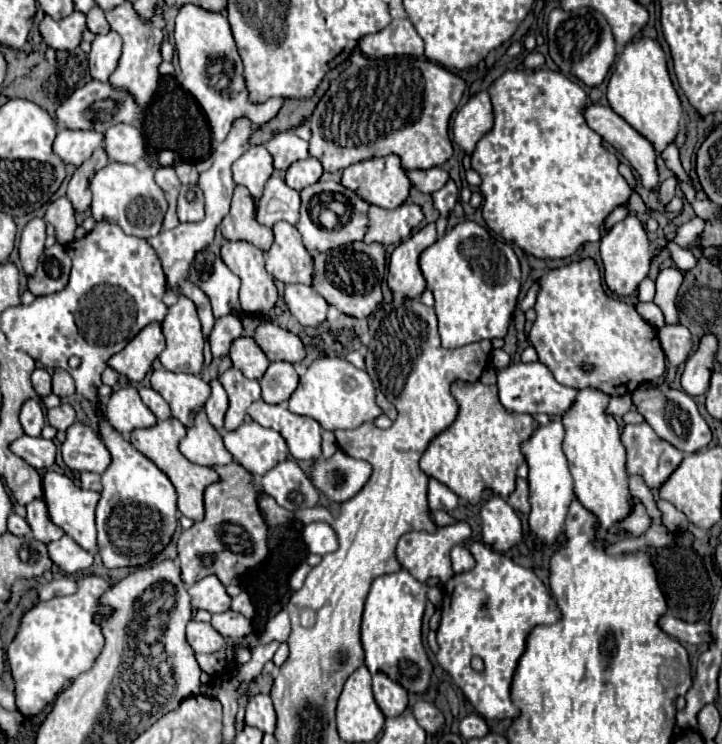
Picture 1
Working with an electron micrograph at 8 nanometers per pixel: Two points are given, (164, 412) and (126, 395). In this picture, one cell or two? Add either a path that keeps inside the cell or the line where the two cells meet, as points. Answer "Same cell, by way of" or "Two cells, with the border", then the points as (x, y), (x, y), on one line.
Two cells, with the border (138, 387), (142, 401), (148, 406), (148, 409), (150, 409), (150, 411), (154, 413), (157, 421)

